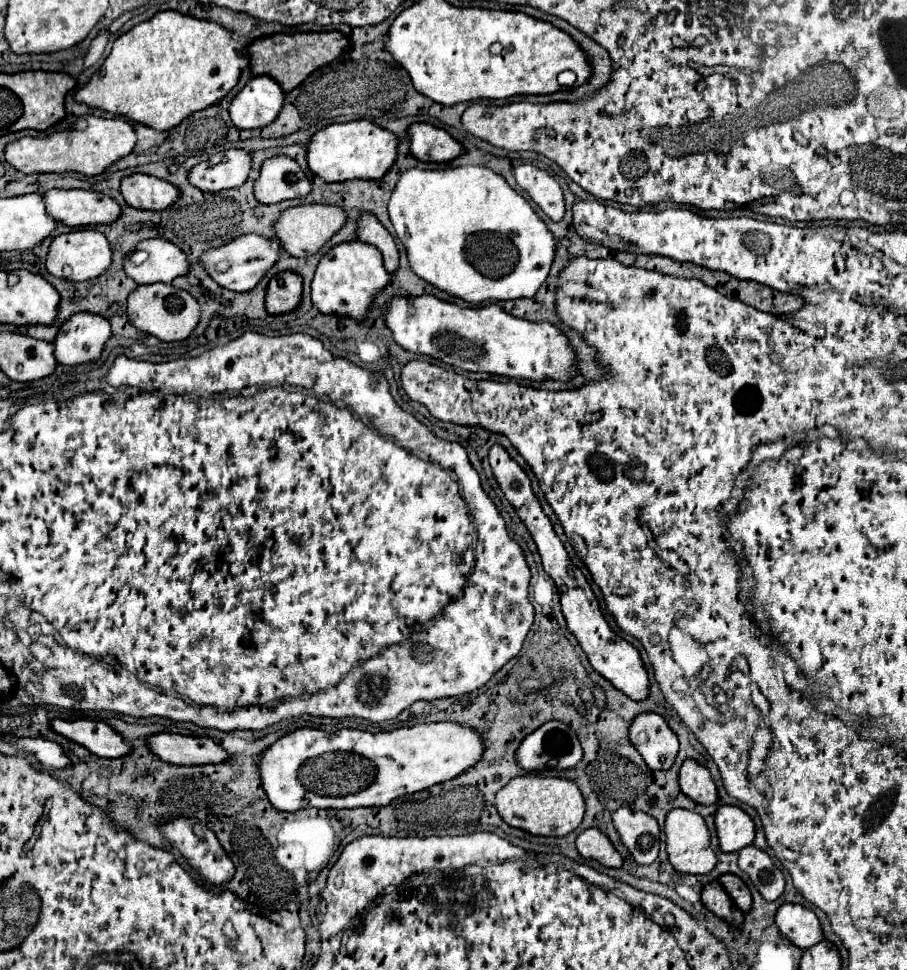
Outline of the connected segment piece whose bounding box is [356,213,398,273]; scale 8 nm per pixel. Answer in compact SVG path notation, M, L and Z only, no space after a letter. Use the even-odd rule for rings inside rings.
M362 213L356 221L356 235L360 241L374 245L382 257L388 273L394 273L398 269L398 249L394 245L392 235L386 231L386 227L372 217L372 213Z

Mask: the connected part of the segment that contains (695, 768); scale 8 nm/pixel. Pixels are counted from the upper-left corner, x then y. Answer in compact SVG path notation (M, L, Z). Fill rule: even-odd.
M686 759L678 773L678 785L686 797L700 805L712 805L716 801L716 785L706 767L694 759Z

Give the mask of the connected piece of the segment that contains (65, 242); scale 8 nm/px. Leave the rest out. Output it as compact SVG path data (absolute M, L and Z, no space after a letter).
M82 229L82 231L70 231L64 235L58 235L52 239L52 245L48 249L48 259L46 259L46 269L60 279L68 279L68 281L86 281L86 279L94 279L98 275L102 275L106 271L106 267L112 261L112 253L110 253L110 245L106 241L106 237L100 231L92 231L92 229Z

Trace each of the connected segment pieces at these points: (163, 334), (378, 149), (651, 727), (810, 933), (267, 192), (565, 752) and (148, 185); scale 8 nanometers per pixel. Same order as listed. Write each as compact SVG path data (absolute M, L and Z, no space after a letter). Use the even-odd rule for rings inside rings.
M166 283L138 285L128 295L126 313L128 313L130 323L136 329L140 329L148 335L154 335L162 341L182 341L182 339L186 339L192 333L192 329L196 327L198 319L200 319L198 301L190 293L186 293L182 289L176 289L172 285L166 285Z
M350 121L350 123L332 123L320 131L316 131L306 149L306 163L312 175L320 177L322 181L348 181L348 179L380 179L396 159L396 137L366 121Z
M640 713L628 727L630 743L652 769L670 769L678 753L678 737L658 713Z
M792 903L780 905L774 921L776 927L780 929L780 935L784 935L800 949L808 949L822 939L822 929L816 915L802 905Z
M276 155L262 163L254 181L254 197L260 203L280 203L310 193L310 181L290 157Z
M548 721L526 735L516 749L516 763L526 771L538 771L552 763L552 769L574 767L582 759L576 733L562 721Z
M140 173L124 177L120 183L120 191L126 205L134 209L166 209L178 199L178 191L174 185L158 177Z

